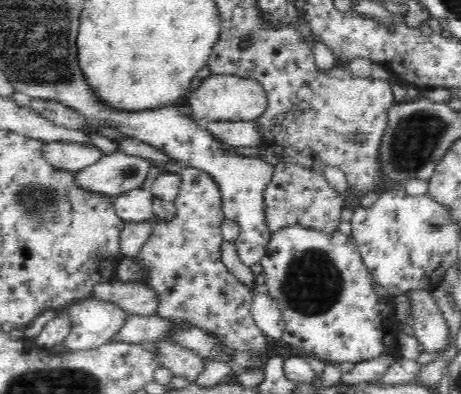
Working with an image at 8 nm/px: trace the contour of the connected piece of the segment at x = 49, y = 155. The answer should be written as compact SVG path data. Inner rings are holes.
M64 142L43 143L40 148L43 161L57 171L75 173L81 168L87 168L103 156L103 152L93 146L78 146Z

